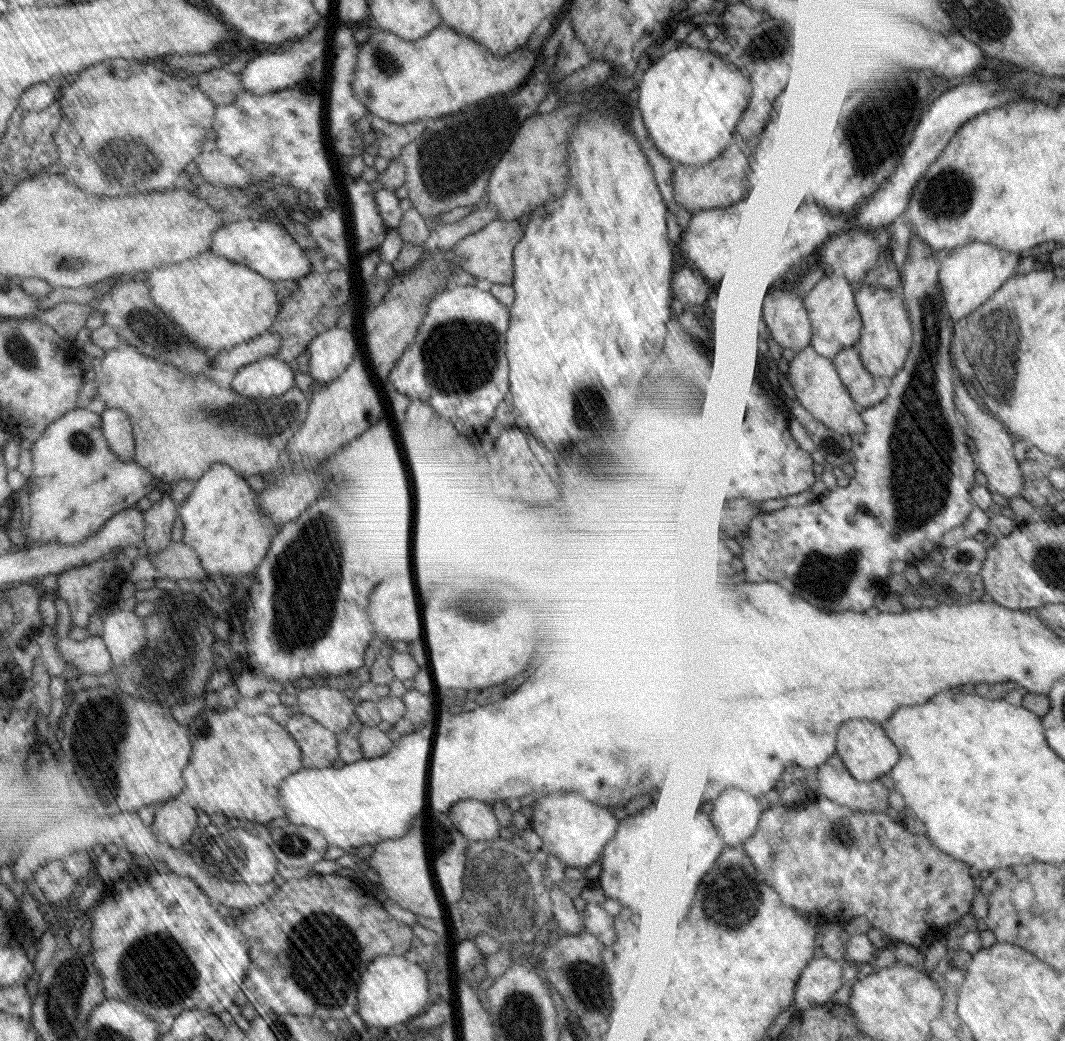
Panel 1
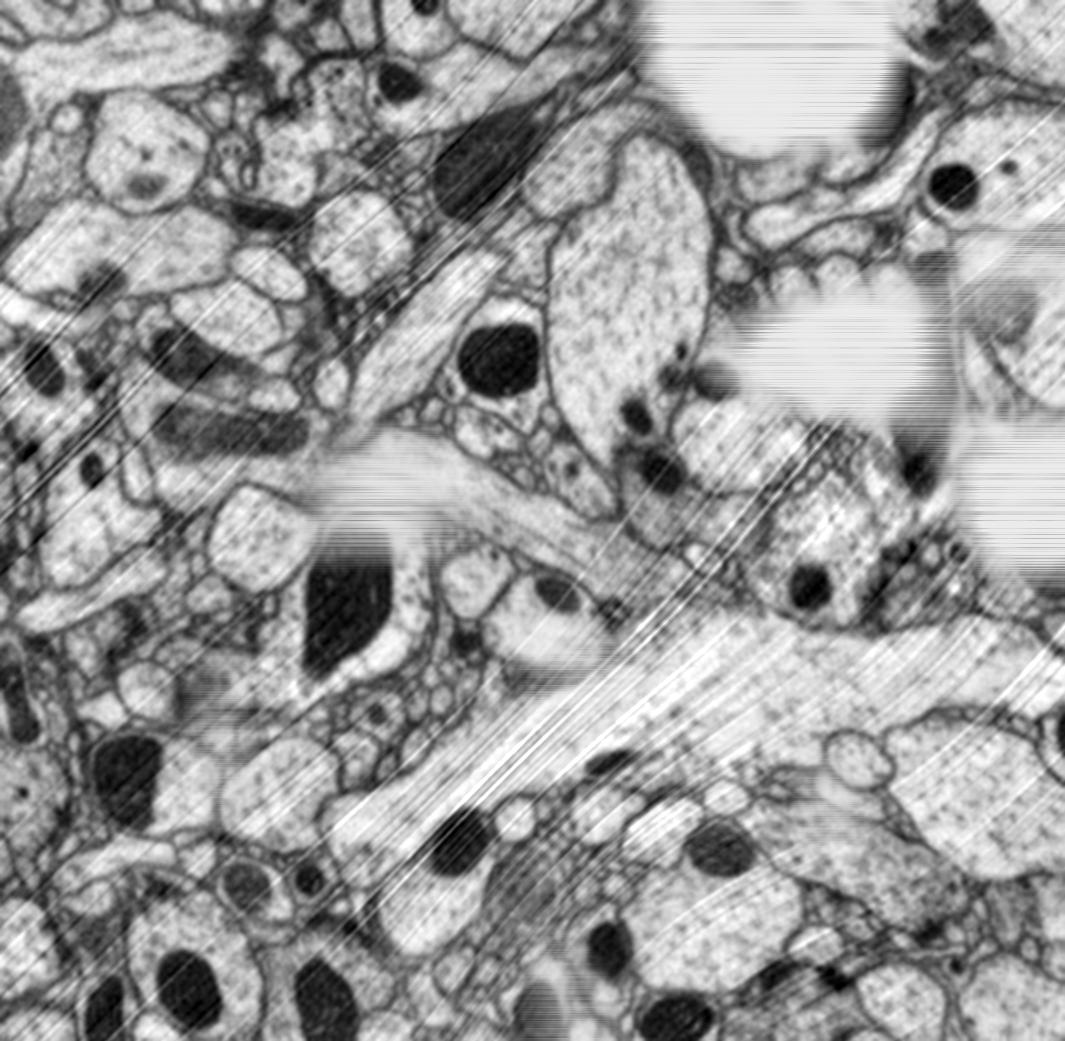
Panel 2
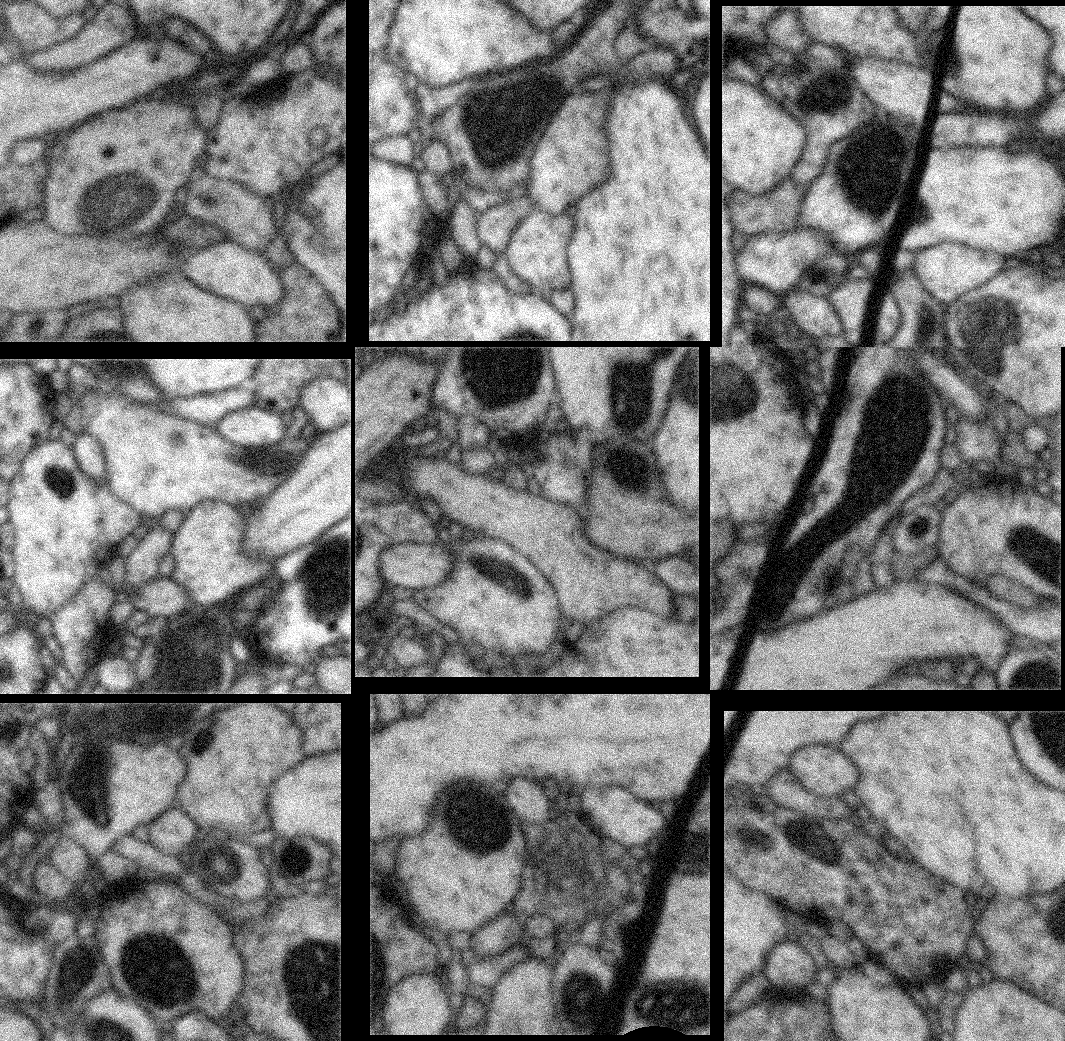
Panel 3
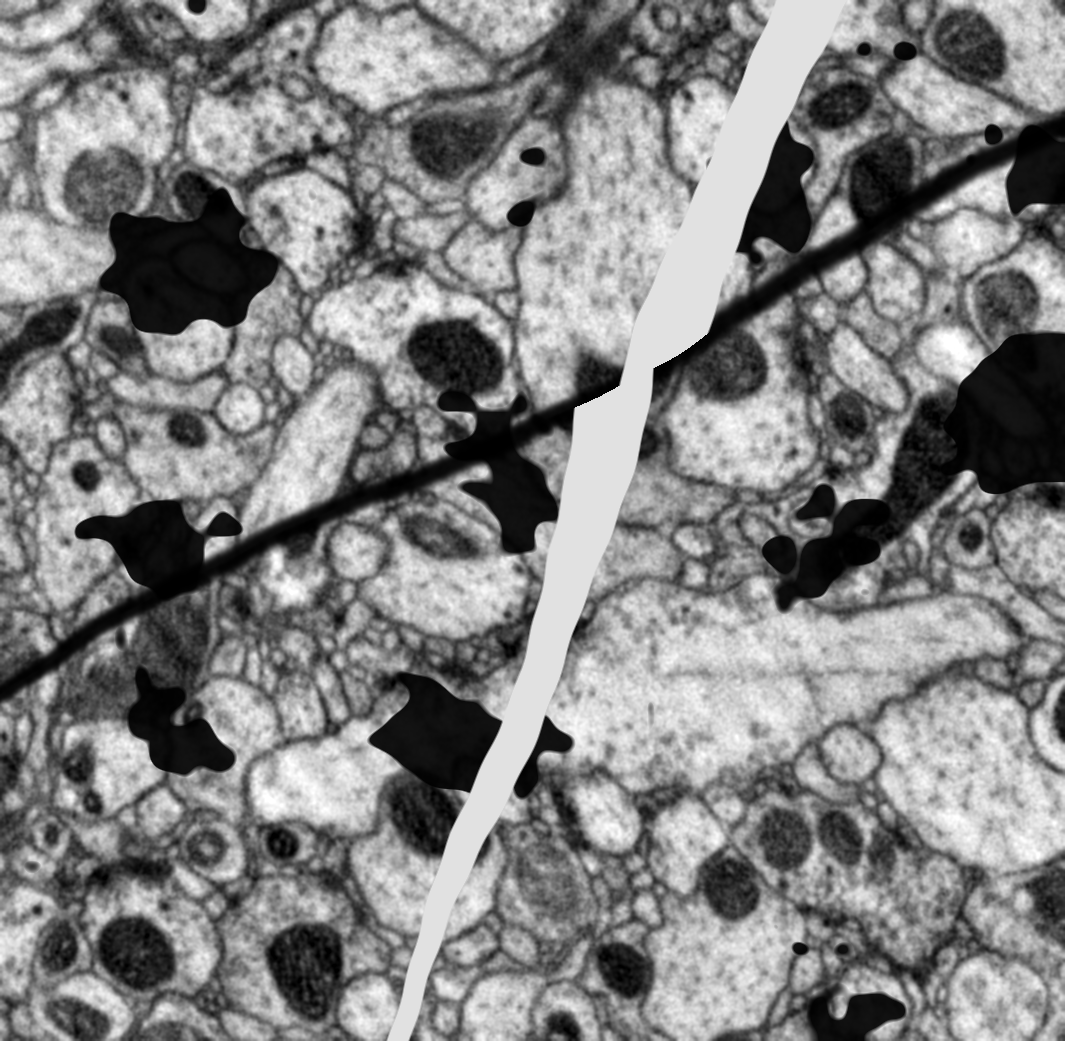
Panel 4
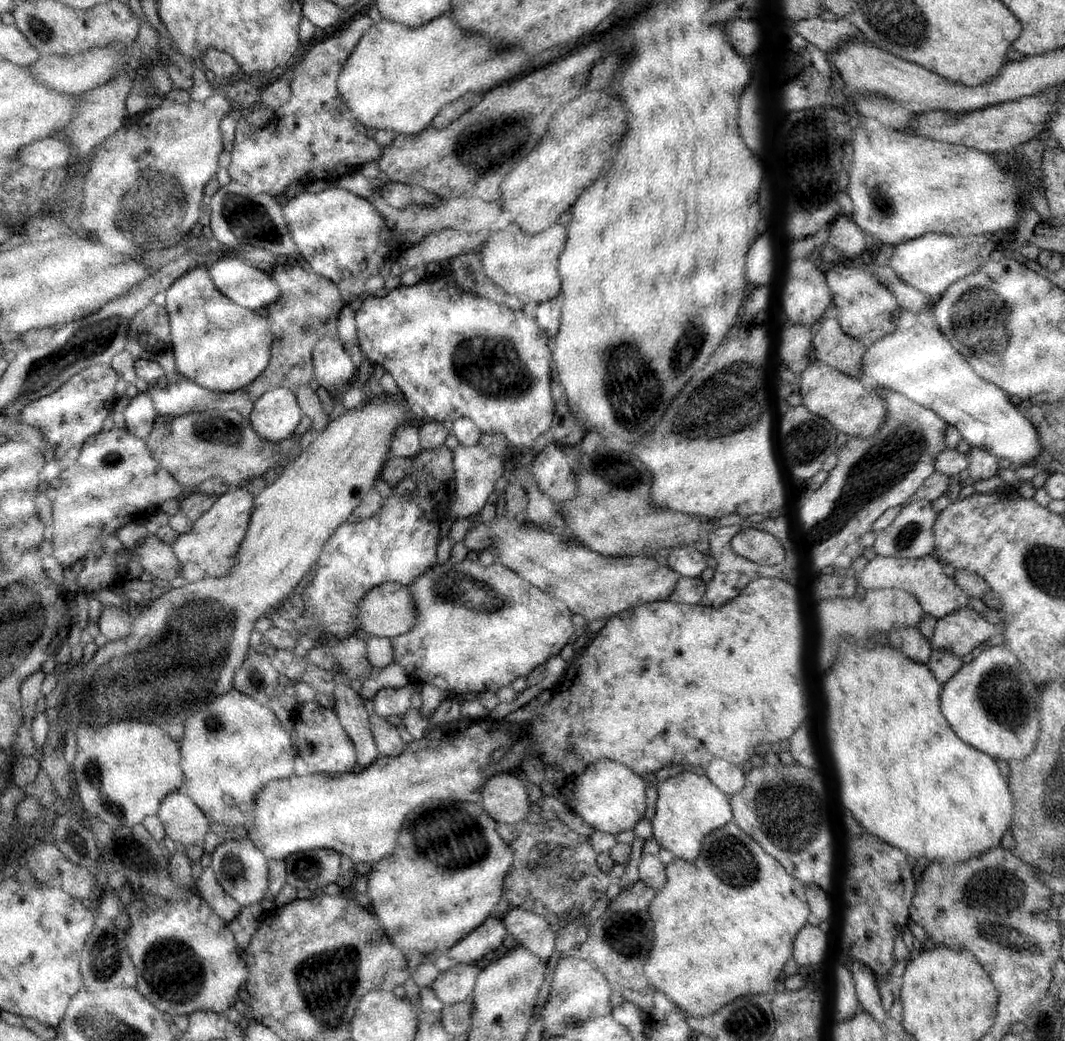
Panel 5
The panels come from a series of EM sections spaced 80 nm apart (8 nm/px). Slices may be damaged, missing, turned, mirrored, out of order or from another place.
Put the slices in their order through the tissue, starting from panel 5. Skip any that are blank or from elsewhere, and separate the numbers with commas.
5, 4, 3, 1, 2

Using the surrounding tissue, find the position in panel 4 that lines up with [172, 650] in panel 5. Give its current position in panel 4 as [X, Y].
[152, 642]

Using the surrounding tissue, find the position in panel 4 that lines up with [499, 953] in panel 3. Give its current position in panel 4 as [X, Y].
[475, 968]

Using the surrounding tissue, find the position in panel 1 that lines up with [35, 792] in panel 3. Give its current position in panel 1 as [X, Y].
[34, 765]

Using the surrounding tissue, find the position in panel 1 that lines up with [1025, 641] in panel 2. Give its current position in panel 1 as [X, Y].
[1034, 624]

